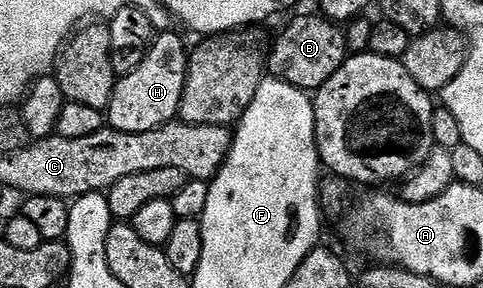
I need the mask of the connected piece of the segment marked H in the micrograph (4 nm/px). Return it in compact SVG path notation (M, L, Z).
M159 33L150 46L148 56L144 56L144 60L140 60L140 64L136 64L132 72L121 75L115 81L112 100L104 114L109 129L120 132L152 132L178 118L190 56L185 40L174 33Z

